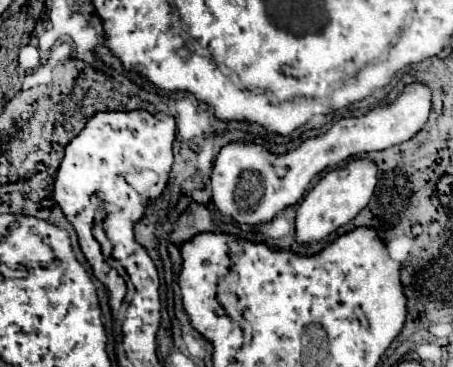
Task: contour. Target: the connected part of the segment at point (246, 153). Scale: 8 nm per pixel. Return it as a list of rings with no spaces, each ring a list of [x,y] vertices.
[[[411,84],[393,104],[385,108],[379,106],[361,118],[341,118],[327,134],[309,138],[283,156],[271,154],[259,144],[227,144],[217,154],[211,174],[213,204],[221,214],[233,218],[237,224],[267,224],[285,208],[295,206],[303,198],[311,180],[325,168],[413,138],[427,122],[429,110],[431,90],[425,84]]]

